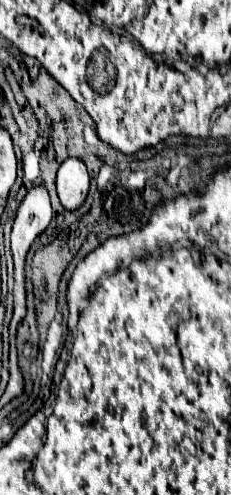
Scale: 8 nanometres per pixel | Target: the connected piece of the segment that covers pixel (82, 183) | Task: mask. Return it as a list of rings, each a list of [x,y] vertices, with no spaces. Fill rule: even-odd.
[[[68,157],[60,165],[56,177],[56,189],[64,209],[68,211],[78,209],[88,195],[88,187],[90,187],[90,175],[84,161]]]

